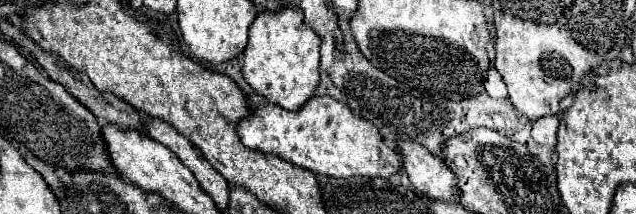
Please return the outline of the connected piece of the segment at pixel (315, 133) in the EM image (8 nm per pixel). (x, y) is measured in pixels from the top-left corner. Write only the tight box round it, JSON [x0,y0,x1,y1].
[238,95,402,179]

